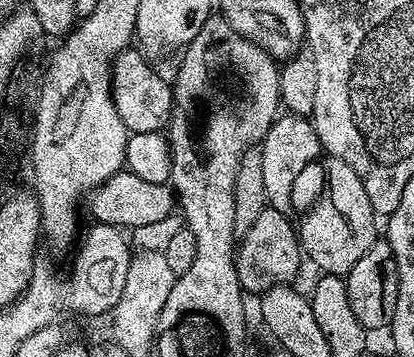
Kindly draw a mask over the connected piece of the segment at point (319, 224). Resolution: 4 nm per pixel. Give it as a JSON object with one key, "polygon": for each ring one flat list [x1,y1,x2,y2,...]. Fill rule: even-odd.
{"polygon":[[328,158,324,164,324,189,320,192,320,197,312,204,312,209,304,216,304,221,299,221,298,235,303,255,316,268,321,268,321,273,330,276,347,277,348,271,370,250,370,246,375,244,378,239,376,233,376,223,378,217,374,209,370,206,370,198,366,194,366,186,362,186,362,178,354,174,351,166,346,166,346,162,335,158]]}

